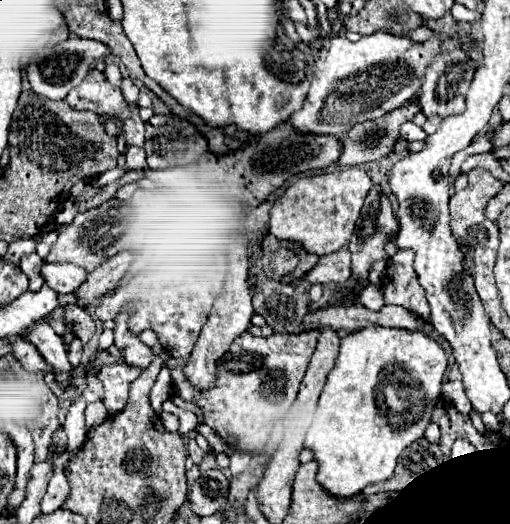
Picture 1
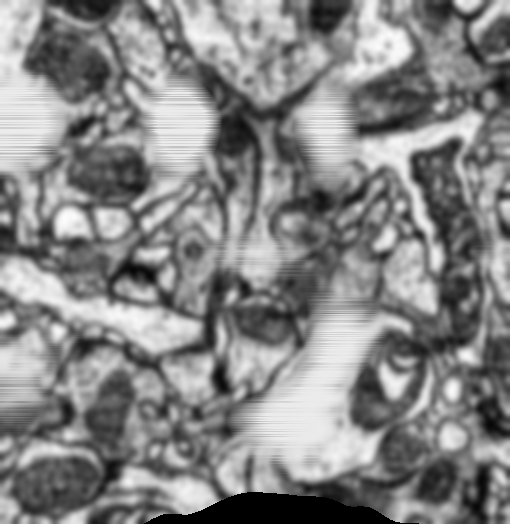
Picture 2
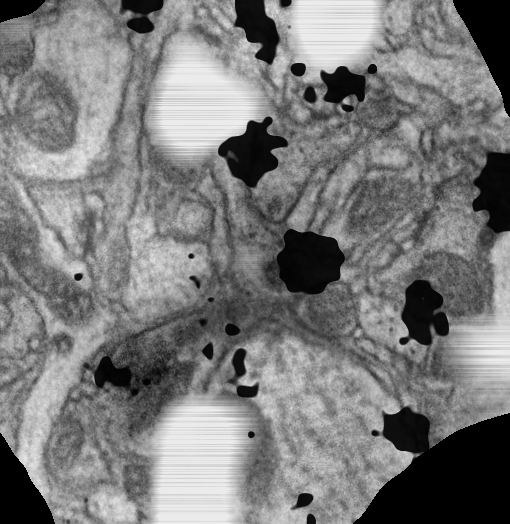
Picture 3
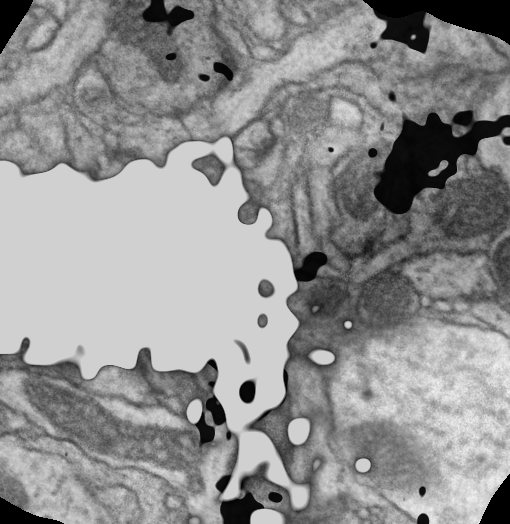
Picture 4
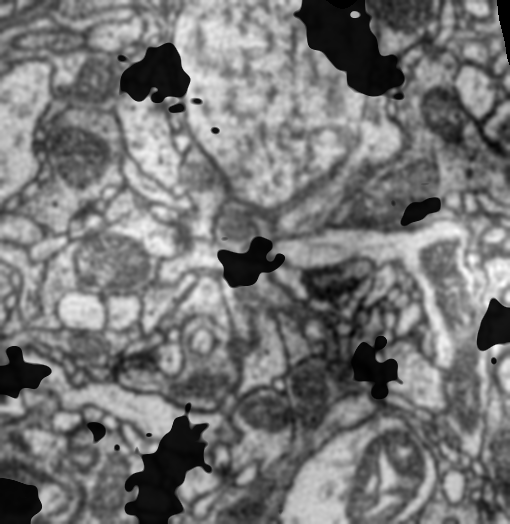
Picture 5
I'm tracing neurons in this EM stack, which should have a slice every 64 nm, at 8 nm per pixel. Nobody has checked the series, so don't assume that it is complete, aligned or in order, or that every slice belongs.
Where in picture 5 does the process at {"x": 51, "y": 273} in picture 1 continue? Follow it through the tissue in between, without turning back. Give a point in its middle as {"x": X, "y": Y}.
{"x": 124, "y": 311}

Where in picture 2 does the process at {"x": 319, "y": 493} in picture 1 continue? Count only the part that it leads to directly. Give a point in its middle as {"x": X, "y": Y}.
{"x": 269, "y": 486}

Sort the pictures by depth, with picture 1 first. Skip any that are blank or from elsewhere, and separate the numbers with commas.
1, 3, 4, 2, 5

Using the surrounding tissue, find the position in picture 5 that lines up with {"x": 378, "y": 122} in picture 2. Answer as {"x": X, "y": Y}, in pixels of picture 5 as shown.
{"x": 385, "y": 216}

